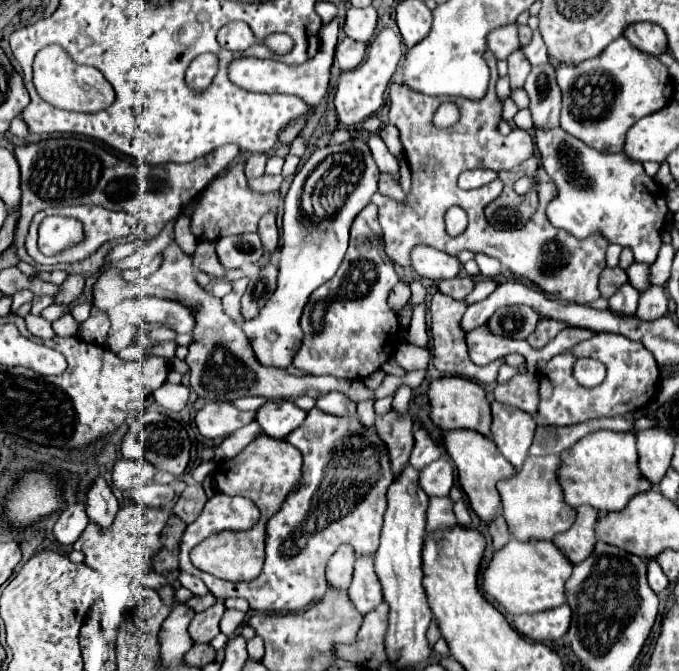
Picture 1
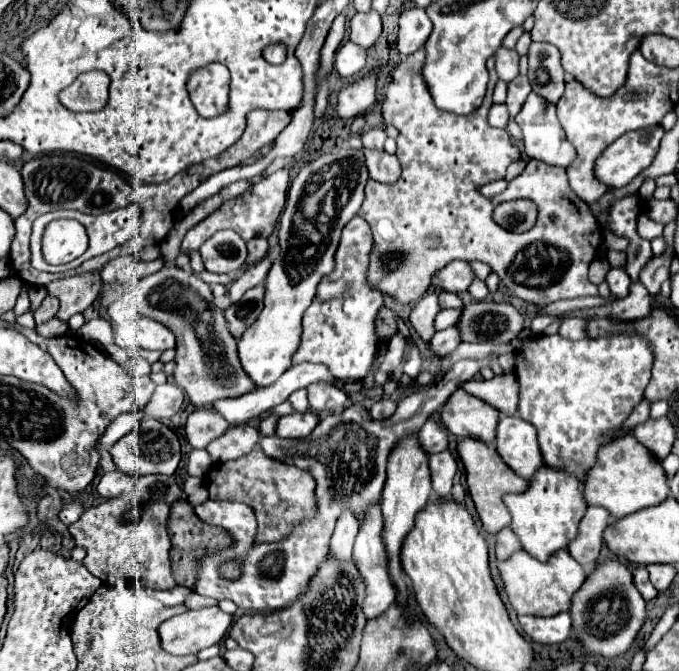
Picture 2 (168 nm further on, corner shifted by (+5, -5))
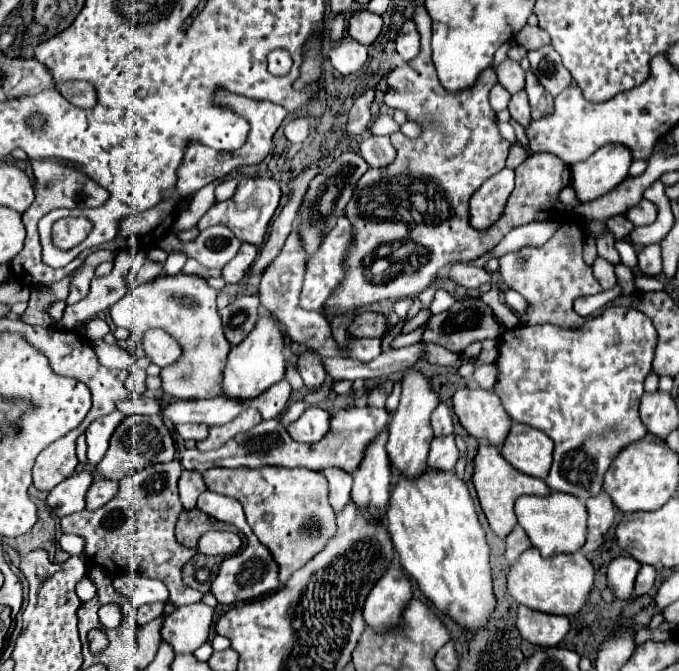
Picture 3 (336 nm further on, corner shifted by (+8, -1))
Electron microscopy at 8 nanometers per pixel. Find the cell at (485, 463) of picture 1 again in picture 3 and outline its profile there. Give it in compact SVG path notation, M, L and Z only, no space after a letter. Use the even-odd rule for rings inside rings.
M480 443L476 457L474 457L474 475L472 475L476 493L478 493L478 501L480 507L490 523L490 529L504 539L512 527L516 525L516 515L514 515L514 501L520 495L546 495L550 489L546 487L546 483L542 479L530 477L520 473L518 469L514 469L512 465L508 465L508 461L504 461L504 457L500 455L500 451L494 445L488 443Z

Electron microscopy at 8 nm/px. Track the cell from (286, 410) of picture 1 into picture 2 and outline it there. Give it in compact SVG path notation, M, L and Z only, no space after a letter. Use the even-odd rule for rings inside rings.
M313 411L293 413L293 415L287 415L287 417L279 419L277 435L279 437L301 439L301 437L307 437L311 433L311 429L315 429L317 423L319 423L319 415L313 413Z

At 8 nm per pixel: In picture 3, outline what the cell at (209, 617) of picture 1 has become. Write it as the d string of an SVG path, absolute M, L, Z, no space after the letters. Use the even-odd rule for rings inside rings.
M178 459L140 469L120 481L118 495L104 507L94 511L84 509L62 519L64 533L74 533L86 539L84 551L92 563L104 567L110 573L110 577L134 573L164 581L174 607L198 603L202 599L200 591L184 585L180 571L182 565L194 555L194 551L182 547L174 537L174 525L182 511L176 487L180 473L182 465Z

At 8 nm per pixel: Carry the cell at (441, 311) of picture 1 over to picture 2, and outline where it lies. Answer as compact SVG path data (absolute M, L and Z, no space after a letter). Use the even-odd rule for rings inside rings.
M427 293L421 301L415 303L415 307L411 309L409 315L409 323L413 325L413 329L417 331L417 335L423 341L429 341L429 337L433 337L433 321L435 315L439 313L439 303L437 303L437 293Z

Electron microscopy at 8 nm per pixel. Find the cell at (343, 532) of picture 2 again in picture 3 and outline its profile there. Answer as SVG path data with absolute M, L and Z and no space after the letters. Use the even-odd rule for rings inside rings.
M324 469L322 471L324 477L328 479L328 485L330 485L330 493L328 493L328 499L330 499L330 505L334 509L334 513L342 513L344 511L344 505L348 505L350 501L350 489L352 489L352 477L340 469Z

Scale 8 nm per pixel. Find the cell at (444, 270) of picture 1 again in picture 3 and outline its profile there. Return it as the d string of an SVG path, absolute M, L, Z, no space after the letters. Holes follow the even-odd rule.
M456 263L450 265L450 279L466 289L478 289L484 283L492 281L492 275L486 269L480 267L472 267L466 263Z

